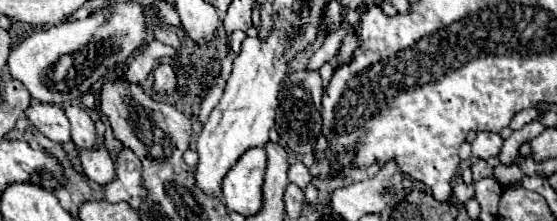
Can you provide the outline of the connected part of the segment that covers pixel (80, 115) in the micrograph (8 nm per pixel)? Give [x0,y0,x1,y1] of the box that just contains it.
[66,107,98,149]

